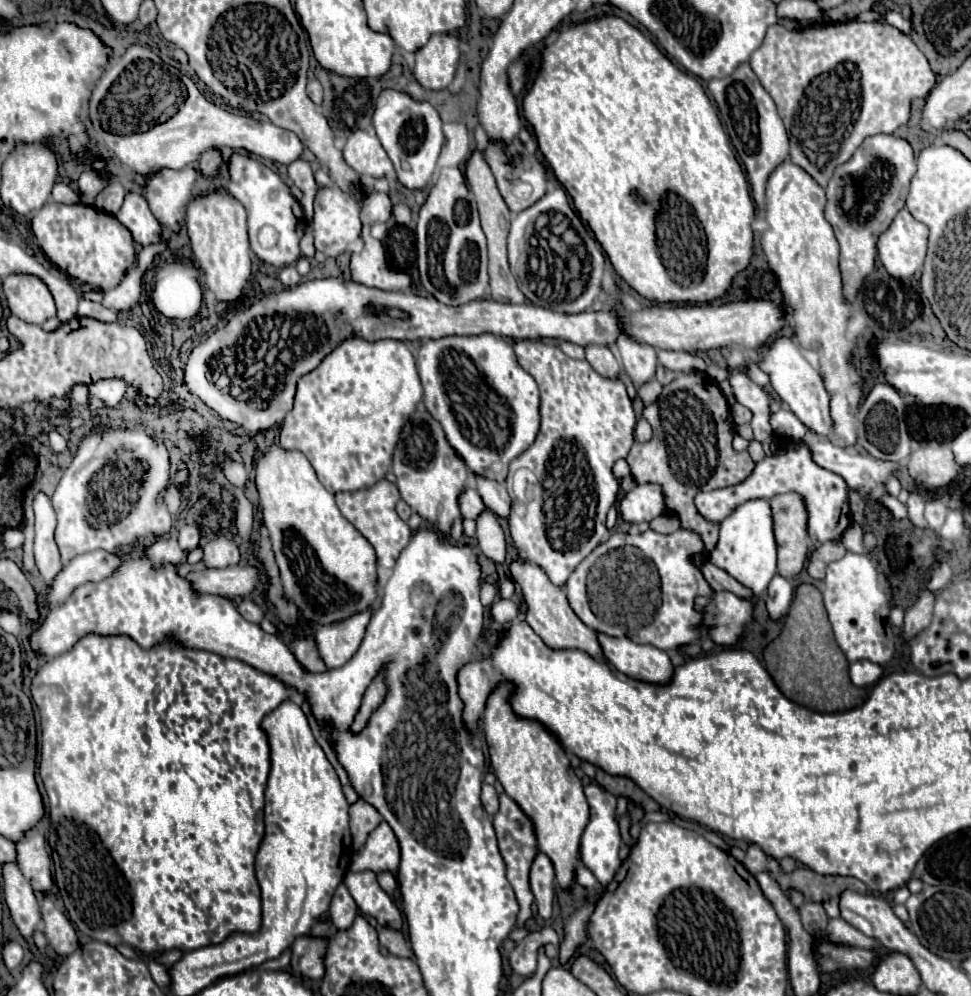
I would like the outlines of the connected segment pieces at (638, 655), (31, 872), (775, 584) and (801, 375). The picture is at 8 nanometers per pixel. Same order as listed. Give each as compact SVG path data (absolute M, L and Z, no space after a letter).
M598 633L598 641L602 645L604 657L620 671L626 673L628 677L638 677L638 681L650 681L652 685L662 685L662 681L670 681L670 669L674 669L670 657L666 651L660 651L652 645L638 645L630 641L628 637L608 637L604 633Z
M32 829L26 833L24 841L16 845L18 851L18 867L22 875L28 879L34 891L50 891L52 889L52 871L50 871L50 855L46 851L44 837Z
M776 575L768 585L768 597L766 597L766 609L770 619L780 619L786 615L792 601L792 585L788 579Z
M776 337L768 351L760 359L760 369L770 377L772 389L778 393L780 401L788 405L788 409L816 435L828 437L832 433L832 419L830 419L830 405L828 393L824 389L824 381L820 373L802 357L800 347L790 337Z

